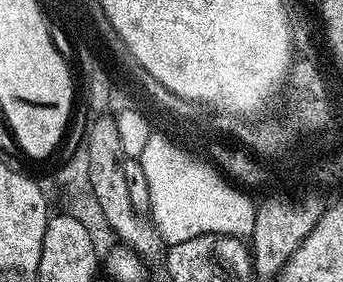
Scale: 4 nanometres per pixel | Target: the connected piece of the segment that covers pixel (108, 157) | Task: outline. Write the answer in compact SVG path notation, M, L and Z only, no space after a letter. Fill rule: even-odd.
M101 114L89 128L89 133L83 138L87 148L89 163L90 190L96 202L99 202L108 225L114 231L116 239L122 245L133 248L146 262L160 261L163 256L163 241L152 219L146 218L131 206L131 194L127 190L127 178L123 178L123 145L119 142L119 128L112 115Z

